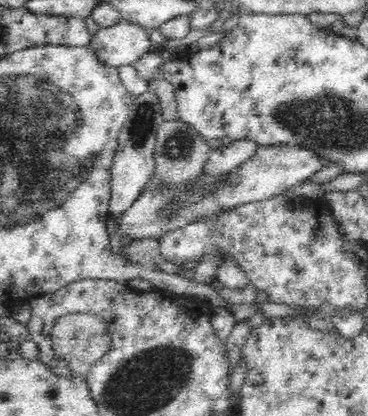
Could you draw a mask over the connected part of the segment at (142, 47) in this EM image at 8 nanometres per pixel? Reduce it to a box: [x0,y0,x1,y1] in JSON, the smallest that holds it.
[88,21,151,68]

